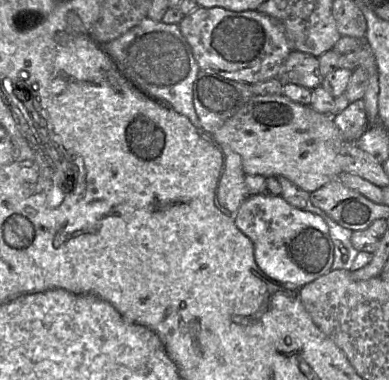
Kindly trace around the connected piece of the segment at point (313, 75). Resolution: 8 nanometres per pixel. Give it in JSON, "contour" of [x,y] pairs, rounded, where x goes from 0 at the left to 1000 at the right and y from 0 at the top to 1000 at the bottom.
{"contour":[[[751,134],[710,205],[728,224],[751,218],[802,237],[825,224],[830,203],[820,187],[817,150],[771,134]]]}

